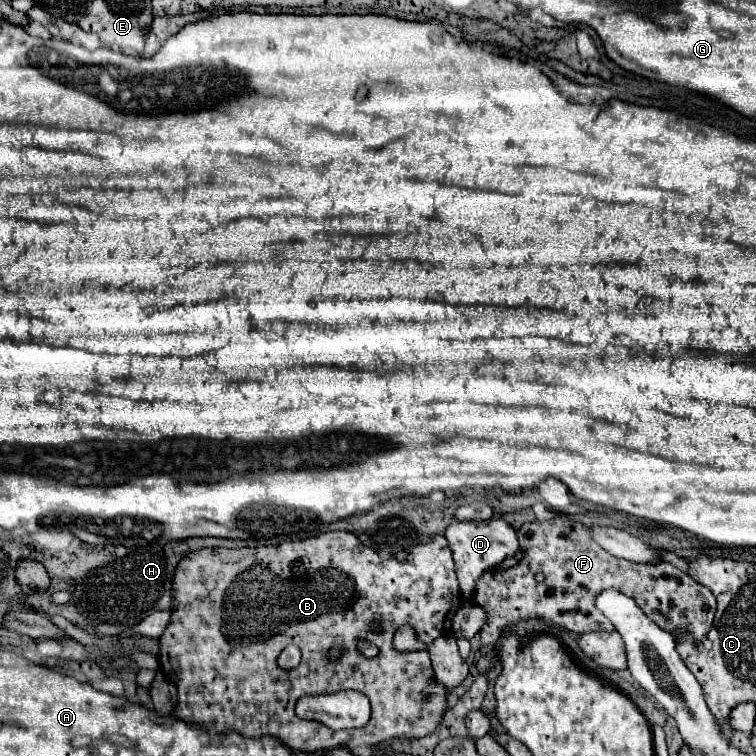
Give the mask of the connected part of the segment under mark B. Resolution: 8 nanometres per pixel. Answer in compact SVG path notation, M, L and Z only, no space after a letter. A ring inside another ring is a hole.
M322 532L314 538L302 538L302 540L288 540L282 544L260 544L254 548L204 548L198 552L188 554L180 564L178 570L174 574L174 612L172 612L172 620L168 624L168 628L164 630L164 634L160 636L160 668L162 674L166 678L170 678L170 682L178 688L178 706L174 708L174 716L184 720L184 722L192 722L192 724L200 724L210 732L230 732L236 730L242 736L250 736L250 738L262 738L262 736L274 736L278 738L284 746L288 746L290 750L296 752L316 752L316 750L334 750L340 746L346 746L350 750L358 748L358 746L376 746L380 742L392 740L392 738L420 738L426 736L430 732L434 732L434 728L438 726L438 722L444 716L446 710L446 688L434 680L434 672L432 672L432 664L430 664L430 654L428 650L422 652L396 652L392 646L392 636L394 632L404 626L410 624L414 626L414 630L418 632L418 638L424 644L434 642L440 636L448 636L452 634L452 620L454 614L460 606L460 590L458 590L458 580L456 580L456 572L454 572L454 560L452 560L452 550L446 542L444 536L434 536L430 542L426 544L418 544L414 546L404 562L398 560L380 560L380 556L376 554L376 550L364 546L352 532ZM372 622L380 622L382 624L382 632L374 634L370 632L370 624ZM362 638L374 646L380 648L380 654L376 658L366 658L362 652L356 652L356 640ZM288 644L296 644L302 652L302 660L300 666L294 670L284 670L276 664L276 658L280 656L280 652L288 646ZM340 644L344 648L344 654L340 656L340 660L332 662L326 658L326 652L334 646ZM340 690L358 690L362 694L368 696L370 704L372 704L372 718L364 728L358 730L330 730L328 726L324 726L322 722L314 722L314 720L300 720L294 714L294 706L298 702L298 698L302 696L316 696L316 694L334 694Z

